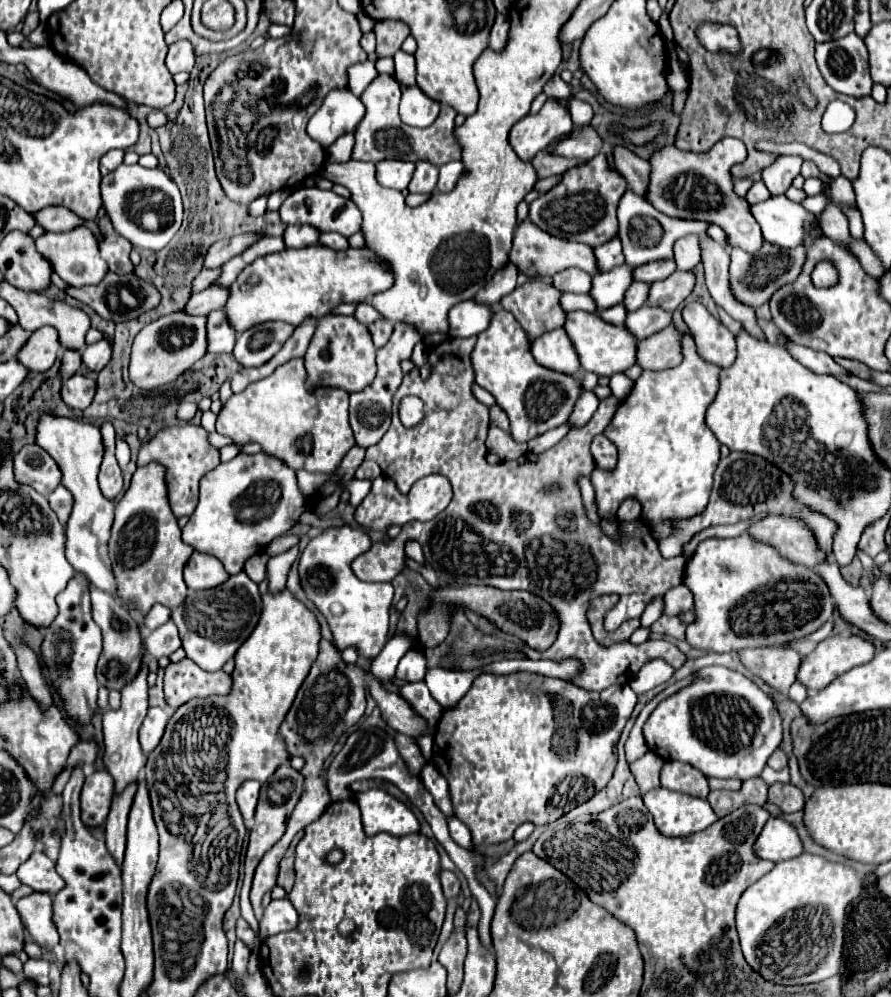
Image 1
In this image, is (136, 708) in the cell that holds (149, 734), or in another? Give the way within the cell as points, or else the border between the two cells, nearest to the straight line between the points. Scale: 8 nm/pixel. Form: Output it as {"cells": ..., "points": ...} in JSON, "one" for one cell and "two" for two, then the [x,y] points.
{"cells":"two","points":[[147,758],[141,748],[138,733],[150,707]]}

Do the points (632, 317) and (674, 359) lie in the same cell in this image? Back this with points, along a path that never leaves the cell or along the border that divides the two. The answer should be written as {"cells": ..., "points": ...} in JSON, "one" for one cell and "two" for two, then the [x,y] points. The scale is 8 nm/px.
{"cells":"two","points":[[640,341],[672,325]]}

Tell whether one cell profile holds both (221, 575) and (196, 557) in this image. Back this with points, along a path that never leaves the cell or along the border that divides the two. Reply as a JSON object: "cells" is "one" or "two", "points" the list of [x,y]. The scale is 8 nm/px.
{"cells":"one","points":[[207,568]]}

